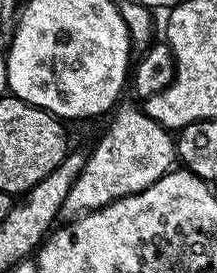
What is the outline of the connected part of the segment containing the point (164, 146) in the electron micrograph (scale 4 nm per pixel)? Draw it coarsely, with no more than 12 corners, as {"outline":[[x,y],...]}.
{"outline":[[118,106],[60,214],[72,221],[174,170],[170,128]]}

